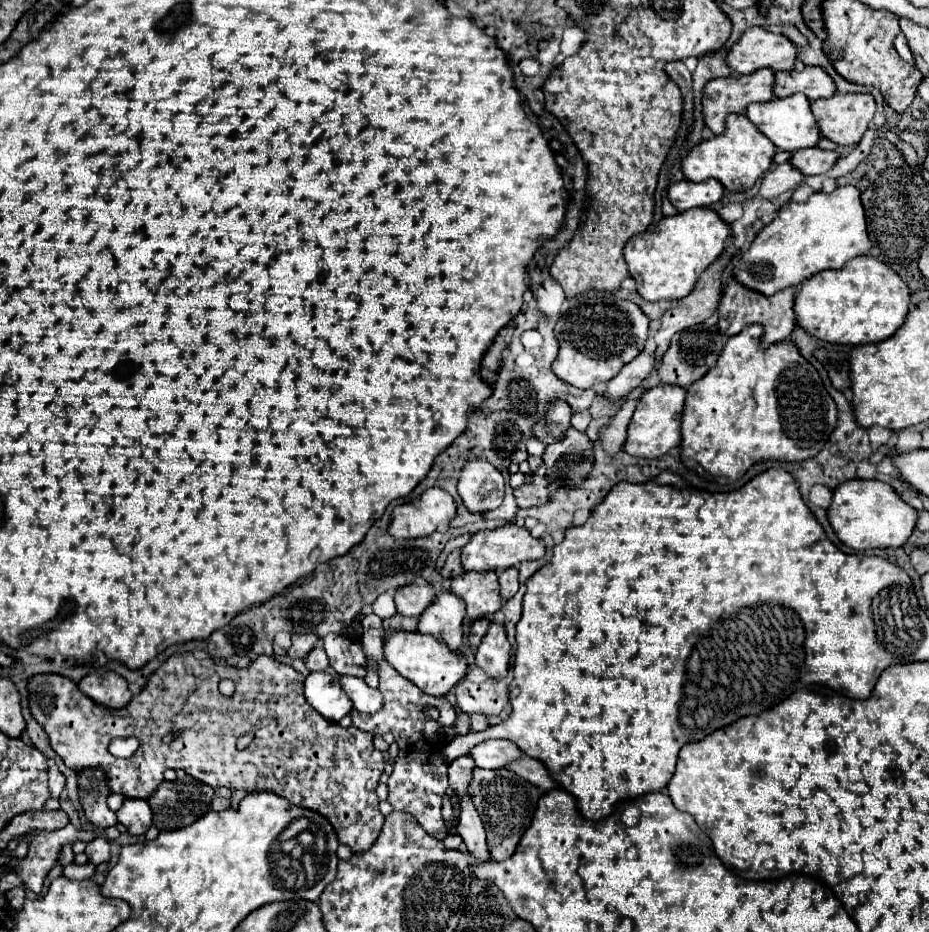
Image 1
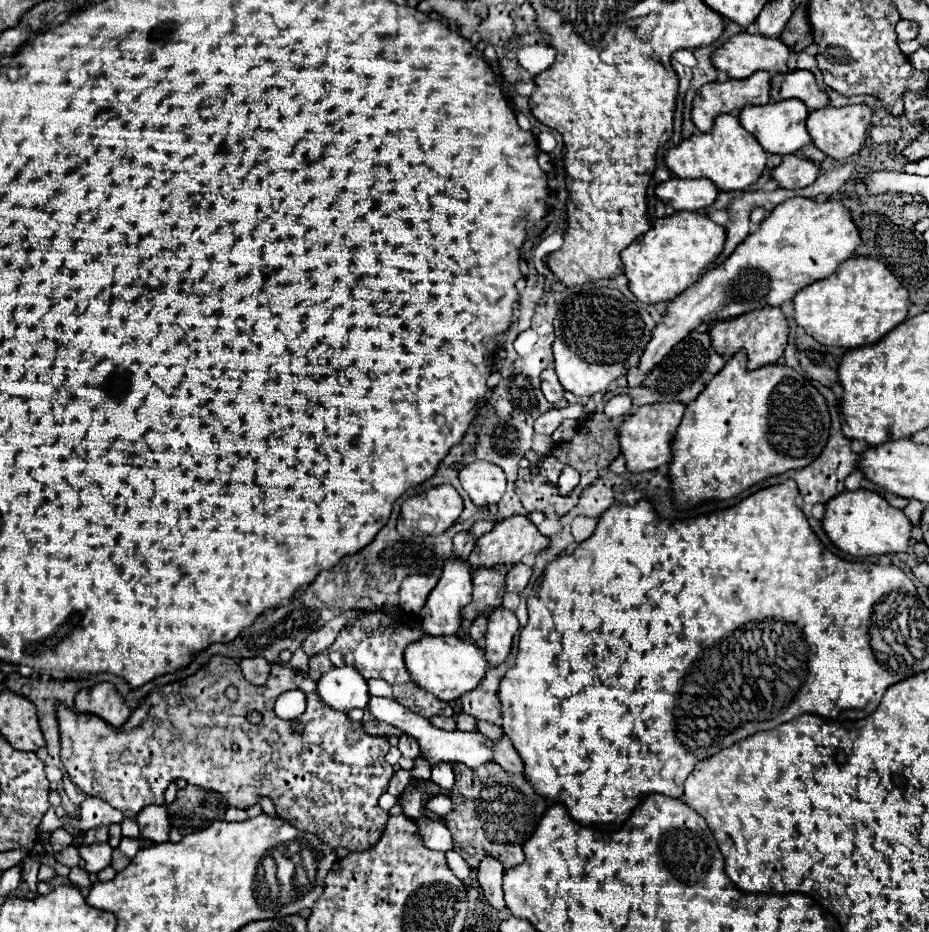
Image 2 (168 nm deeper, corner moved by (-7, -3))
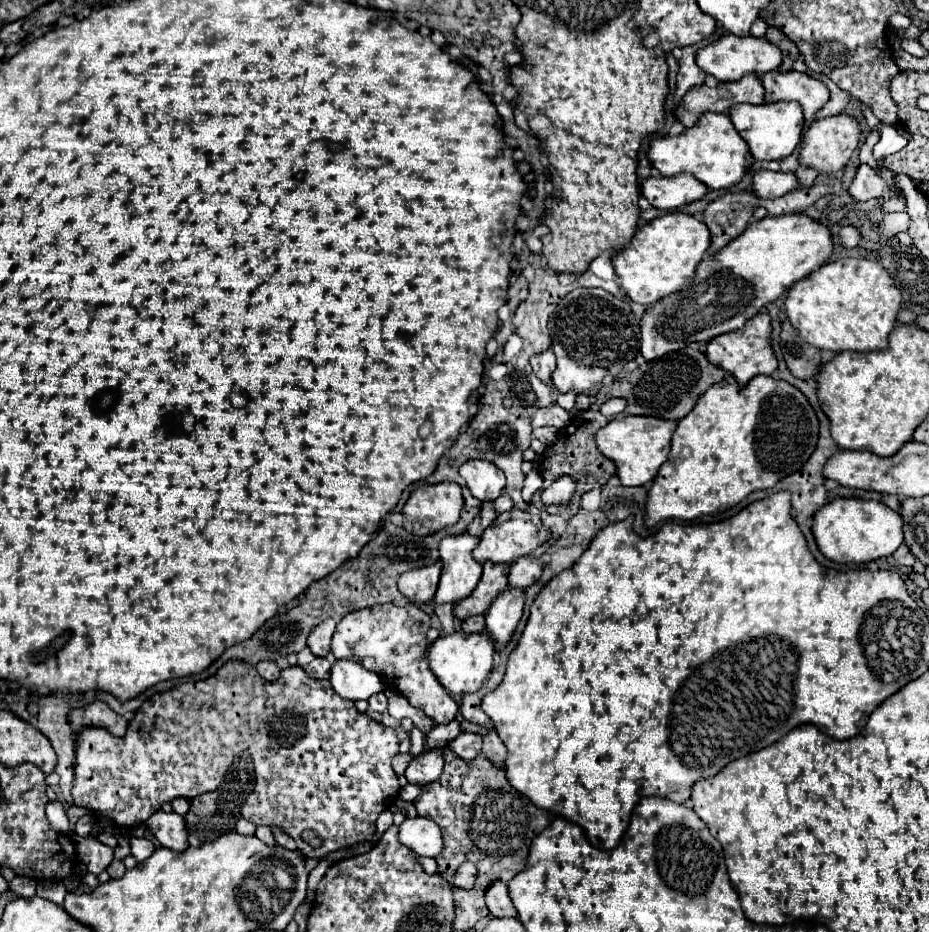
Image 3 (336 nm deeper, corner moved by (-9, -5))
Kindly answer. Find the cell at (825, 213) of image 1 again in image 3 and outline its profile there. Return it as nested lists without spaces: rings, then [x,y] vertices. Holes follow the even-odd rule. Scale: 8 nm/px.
[[[786,214],[786,216],[764,216],[762,220],[750,222],[746,230],[730,240],[720,252],[714,256],[704,258],[696,266],[696,276],[694,280],[684,286],[682,290],[664,296],[662,300],[654,302],[652,306],[646,308],[642,320],[640,320],[640,330],[642,330],[642,342],[640,342],[640,352],[646,360],[660,358],[668,352],[676,352],[686,348],[692,342],[702,342],[702,340],[712,340],[714,336],[740,330],[748,318],[756,316],[766,304],[778,300],[788,292],[792,284],[808,276],[814,268],[820,268],[832,254],[832,236],[828,226],[818,224],[806,214]]]

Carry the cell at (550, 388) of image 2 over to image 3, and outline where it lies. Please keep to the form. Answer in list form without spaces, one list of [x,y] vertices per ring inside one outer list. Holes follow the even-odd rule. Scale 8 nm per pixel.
[[[548,348],[548,350],[540,352],[540,354],[534,354],[530,358],[530,366],[532,366],[534,374],[538,378],[542,378],[544,382],[550,382],[550,372],[554,370],[554,364],[556,364],[556,356],[554,356],[552,348]]]

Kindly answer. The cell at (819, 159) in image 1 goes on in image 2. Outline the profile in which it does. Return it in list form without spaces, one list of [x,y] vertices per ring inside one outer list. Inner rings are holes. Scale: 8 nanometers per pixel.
[[[784,156],[782,164],[772,170],[772,178],[780,182],[782,188],[806,188],[820,174],[820,164],[804,158],[804,156]]]

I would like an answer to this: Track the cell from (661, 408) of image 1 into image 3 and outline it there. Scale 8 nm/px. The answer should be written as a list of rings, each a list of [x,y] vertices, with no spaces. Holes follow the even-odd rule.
[[[624,416],[608,422],[596,432],[596,448],[608,460],[616,464],[616,476],[622,486],[646,486],[654,480],[656,472],[664,464],[670,452],[670,438],[676,430],[676,422],[658,420],[646,416]]]

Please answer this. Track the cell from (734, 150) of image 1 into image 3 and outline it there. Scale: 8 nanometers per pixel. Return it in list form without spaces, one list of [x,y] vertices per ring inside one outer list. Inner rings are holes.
[[[716,112],[702,114],[696,126],[686,128],[678,136],[654,138],[648,146],[646,156],[662,176],[676,176],[686,172],[712,190],[730,188],[736,182],[740,182],[740,178],[748,168],[748,162],[752,160],[746,142],[738,136],[736,128],[730,124],[730,118],[726,114],[716,114]]]

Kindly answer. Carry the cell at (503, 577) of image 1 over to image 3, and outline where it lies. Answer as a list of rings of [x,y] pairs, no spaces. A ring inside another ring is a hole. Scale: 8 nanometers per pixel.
[[[524,556],[512,564],[508,580],[512,588],[528,588],[530,584],[538,582],[540,576],[542,576],[542,564],[534,558]]]

